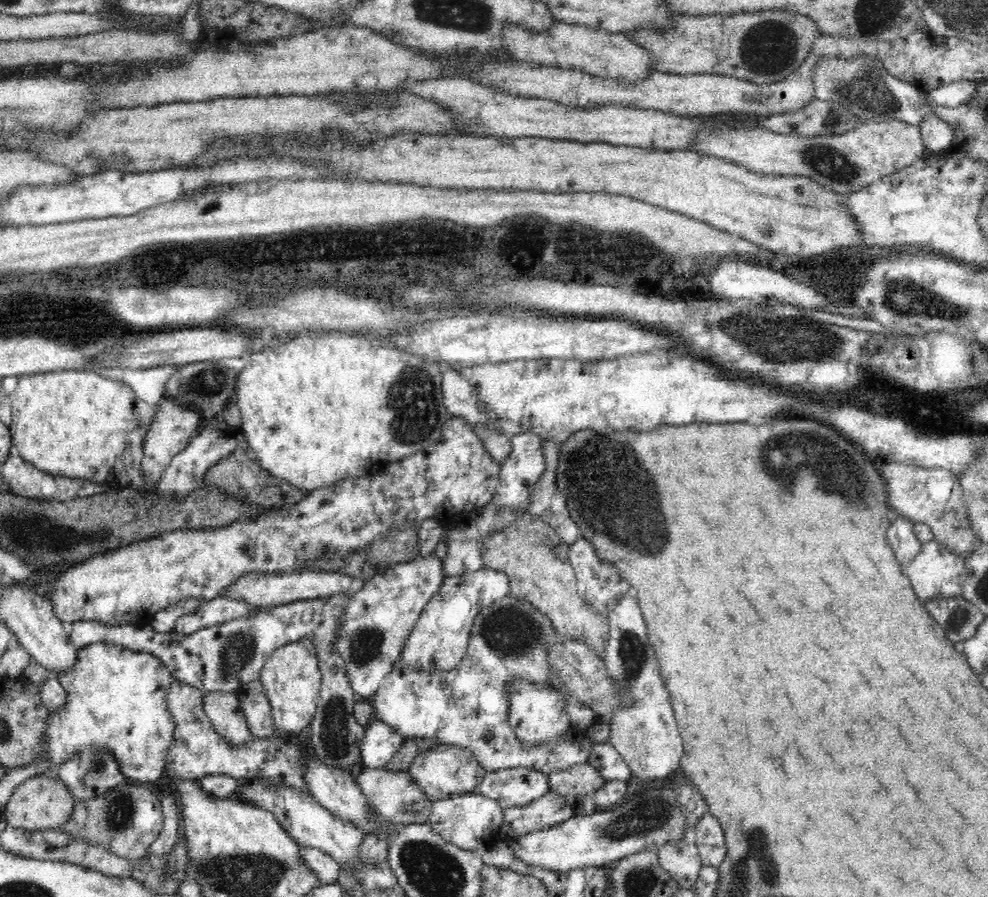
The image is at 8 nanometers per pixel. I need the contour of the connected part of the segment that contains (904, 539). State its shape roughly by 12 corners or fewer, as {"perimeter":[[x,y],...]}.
{"perimeter":[[911,520],[891,521],[888,540],[903,566],[919,552],[923,543]]}

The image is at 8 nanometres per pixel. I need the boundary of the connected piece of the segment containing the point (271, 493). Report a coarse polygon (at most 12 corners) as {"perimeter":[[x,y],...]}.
{"perimeter":[[248,452],[207,470],[205,482],[280,508],[313,491],[263,468]]}

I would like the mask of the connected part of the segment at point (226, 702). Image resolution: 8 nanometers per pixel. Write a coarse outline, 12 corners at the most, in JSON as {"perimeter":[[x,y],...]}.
{"perimeter":[[235,693],[205,694],[216,732],[232,747],[256,738]]}

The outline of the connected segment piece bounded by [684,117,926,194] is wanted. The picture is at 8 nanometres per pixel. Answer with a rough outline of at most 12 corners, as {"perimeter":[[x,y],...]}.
{"perimeter":[[688,117],[684,149],[836,194],[924,158],[918,125],[784,134]]}

